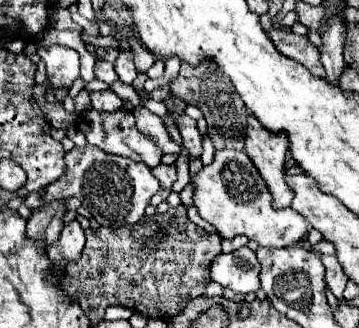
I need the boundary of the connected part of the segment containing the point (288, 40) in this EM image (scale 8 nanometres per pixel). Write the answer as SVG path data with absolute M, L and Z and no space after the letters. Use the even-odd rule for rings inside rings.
M275 27L269 31L269 39L275 43L279 53L283 53L285 57L297 59L301 65L305 65L311 71L311 75L325 77L325 69L321 67L319 51L307 37L301 37L297 33L287 33Z

